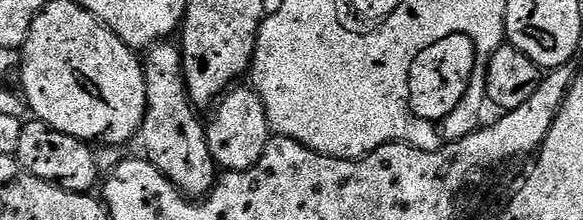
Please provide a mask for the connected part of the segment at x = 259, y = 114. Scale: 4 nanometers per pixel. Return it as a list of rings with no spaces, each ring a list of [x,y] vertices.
[[[234,87],[220,97],[217,113],[208,117],[205,129],[214,162],[218,169],[227,172],[245,172],[255,166],[259,158],[263,158],[271,139],[267,114],[259,94],[252,87],[241,87]]]

